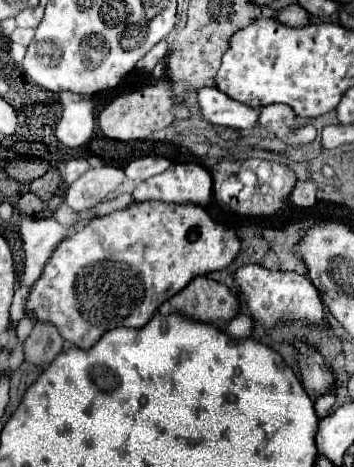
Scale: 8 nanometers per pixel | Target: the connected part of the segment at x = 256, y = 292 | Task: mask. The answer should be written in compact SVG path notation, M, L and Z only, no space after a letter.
M247 264L237 272L235 280L241 288L241 296L247 302L247 310L255 322L255 330L253 330L255 338L261 338L265 334L265 328L275 326L277 322L299 320L307 324L323 324L325 318L323 302L309 278L299 276L295 272L271 272L263 266Z

